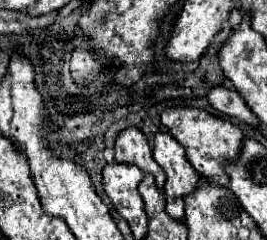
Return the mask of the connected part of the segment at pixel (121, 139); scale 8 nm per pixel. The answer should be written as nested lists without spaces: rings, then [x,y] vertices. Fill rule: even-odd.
[[[126,127],[116,135],[114,145],[114,159],[118,163],[132,163],[138,165],[144,173],[152,173],[156,179],[156,185],[164,187],[164,171],[158,167],[158,163],[152,157],[152,149],[144,137],[144,133],[138,127]]]

